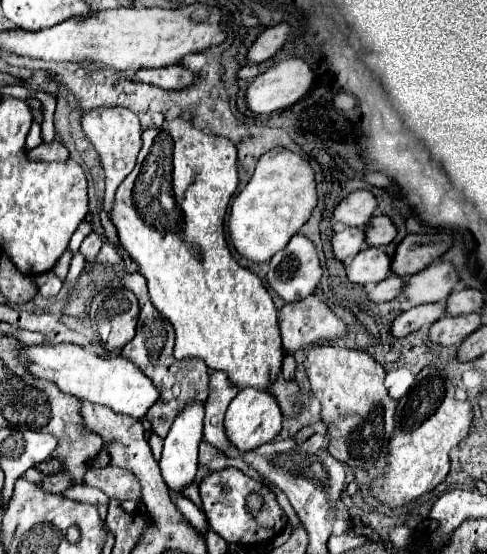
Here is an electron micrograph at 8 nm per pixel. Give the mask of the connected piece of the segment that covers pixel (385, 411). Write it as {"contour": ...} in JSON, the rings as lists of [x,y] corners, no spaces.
{"contour":[[[322,345],[310,349],[306,371],[312,393],[322,403],[322,423],[330,435],[328,451],[348,465],[382,473],[386,465],[380,465],[380,459],[388,457],[390,435],[396,427],[396,401],[384,387],[384,367],[364,351]]]}

